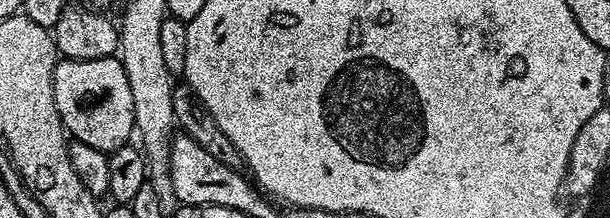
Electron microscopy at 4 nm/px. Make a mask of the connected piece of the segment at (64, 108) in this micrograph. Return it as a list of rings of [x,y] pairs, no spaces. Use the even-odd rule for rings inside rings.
[[[116,56],[58,60],[53,72],[53,90],[55,91],[55,107],[59,111],[62,123],[65,124],[66,134],[72,140],[82,141],[87,143],[87,147],[95,147],[95,151],[107,154],[130,144],[135,133],[131,83],[127,83],[127,71],[123,71],[123,63]]]

